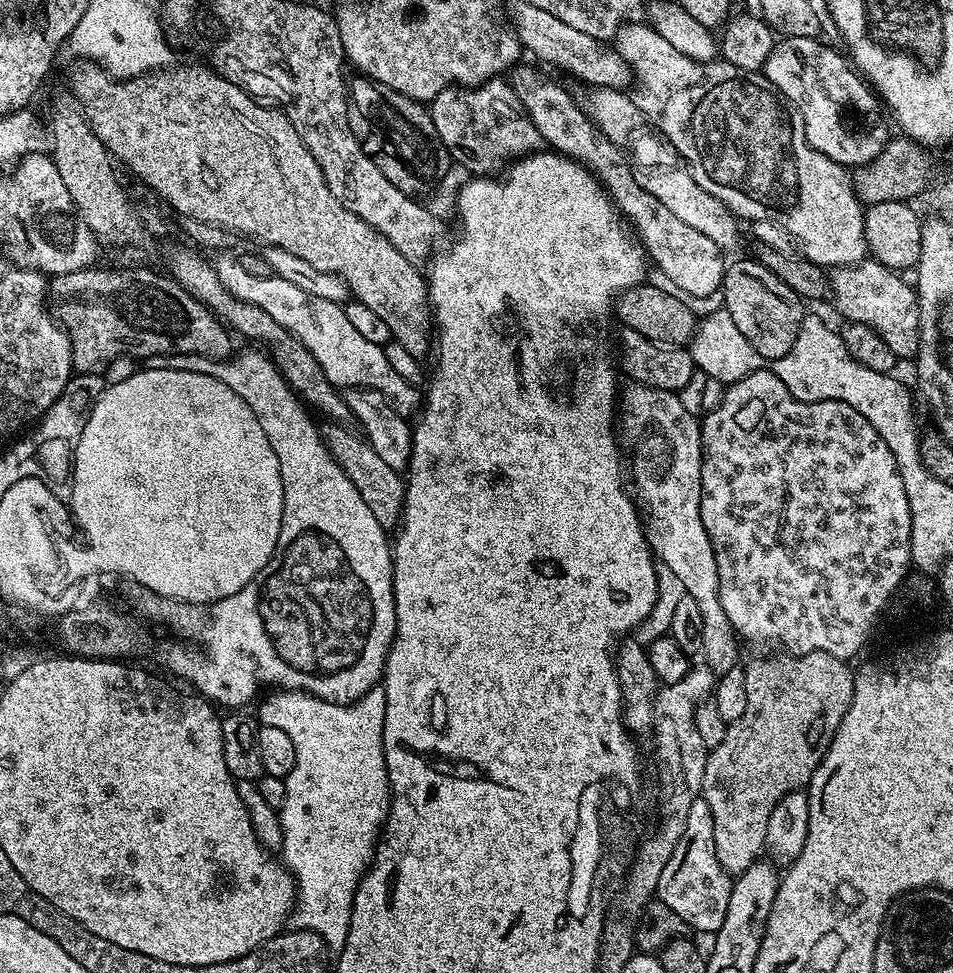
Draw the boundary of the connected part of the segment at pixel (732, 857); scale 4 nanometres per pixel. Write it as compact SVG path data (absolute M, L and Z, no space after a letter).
M811 652L805 656L793 656L791 654L780 654L777 660L760 660L753 668L744 668L746 678L746 714L742 718L731 721L726 730L726 738L722 738L722 746L711 749L708 753L706 770L702 778L700 787L702 798L710 806L710 814L714 814L714 846L718 854L718 862L729 874L739 874L744 872L754 863L757 863L759 852L763 853L766 848L766 826L770 822L770 813L774 811L774 806L786 798L786 794L807 789L812 782L812 775L818 770L826 750L832 744L836 731L842 726L842 718L846 718L846 710L854 698L854 672L845 661L834 658L825 652Z

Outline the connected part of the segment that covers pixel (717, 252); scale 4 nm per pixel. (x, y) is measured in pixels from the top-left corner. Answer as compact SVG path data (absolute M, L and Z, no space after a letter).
M523 64L511 69L510 83L519 107L534 122L538 134L542 134L544 138L544 144L549 149L559 152L561 156L571 156L573 160L583 164L608 189L608 195L620 209L621 217L627 220L634 229L645 252L648 253L651 263L655 267L656 264L660 267L661 274L673 284L671 287L677 293L688 297L690 295L706 296L721 291L726 267L725 253L721 248L714 242L710 242L710 238L706 238L706 234L702 234L702 230L694 230L694 226L686 226L686 222L682 222L677 216L670 214L662 203L638 184L632 173L629 157L618 145L607 138L581 105L580 108L576 105L575 98L562 85L555 84L552 80L544 80L543 74L538 69Z

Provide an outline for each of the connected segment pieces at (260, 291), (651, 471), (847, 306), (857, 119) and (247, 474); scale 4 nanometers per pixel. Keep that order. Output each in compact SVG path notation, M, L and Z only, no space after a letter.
M228 254L217 255L220 257L214 260L214 270L226 286L226 290L230 290L232 300L241 300L244 304L253 304L254 307L261 308L265 317L274 318L278 326L285 328L292 336L297 336L302 346L306 346L306 350L314 354L318 366L322 366L326 378L336 389L372 388L391 401L396 411L401 414L409 414L408 412L412 411L415 413L421 407L421 389L406 382L406 378L402 378L402 374L398 374L398 370L390 366L384 353L385 345L369 342L363 334L354 330L354 325L350 323L350 318L346 318L341 305L326 298L314 298L306 294L306 290L298 290L294 282L286 282L274 275L254 278L254 274L246 274L246 270L242 270L235 255L224 255Z
M629 383L629 388L623 389L622 395L618 400L618 412L622 417L624 415L624 432L622 428L622 440L625 445L628 444L632 447L632 464L630 460L630 480L636 483L636 492L634 488L634 496L638 501L639 507L648 516L646 520L646 535L649 544L652 545L653 553L658 557L659 563L663 565L665 569L673 572L673 574L682 581L687 595L690 598L694 598L694 602L698 602L698 610L702 614L702 622L704 623L704 629L700 635L700 646L703 655L708 658L736 658L742 647L741 641L737 639L735 635L730 631L730 625L726 618L726 610L722 610L722 598L720 597L720 587L718 586L718 562L714 558L714 550L712 549L712 543L710 538L706 534L706 526L702 526L702 502L704 501L704 491L702 490L702 470L704 467L704 439L700 436L700 430L702 427L701 421L697 417L690 414L690 410L686 410L686 406L682 406L679 395L674 392L667 392L666 390L651 388L651 386L640 383Z
M865 258L858 264L850 264L846 268L837 268L830 276L830 300L836 303L836 308L845 317L845 321L854 324L865 324L876 331L894 350L898 358L915 357L919 348L919 302L917 300L917 289L911 283L903 280L899 271L882 266L878 261Z
M785 35L774 44L762 69L762 75L800 113L801 118L804 119L806 138L815 152L830 158L835 164L845 166L871 164L883 151L890 136L887 126L879 120L882 104L877 93L866 83L865 77L838 53L840 52L835 47L821 43L819 39Z
M145 366L141 372L128 376L117 382L113 388L105 387L93 403L92 411L87 413L86 429L83 444L80 445L79 463L76 464L76 512L81 524L88 528L89 539L92 540L94 560L103 569L116 569L127 572L151 584L153 597L165 596L168 600L181 604L212 604L215 600L226 598L230 594L238 594L266 562L276 549L278 534L282 530L282 510L284 494L282 470L278 466L278 454L274 454L274 446L270 446L270 438L266 438L262 426L258 426L258 418L254 418L254 410L226 382L213 376L198 374L190 370L170 370Z

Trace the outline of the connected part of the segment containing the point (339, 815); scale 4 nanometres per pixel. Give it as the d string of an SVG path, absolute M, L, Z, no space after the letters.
M377 686L353 704L326 702L309 692L276 690L269 696L272 697L260 708L259 719L286 730L296 751L294 770L283 777L285 804L278 811L280 836L284 839L282 863L296 881L296 902L290 913L290 924L293 929L305 928L323 936L329 949L339 950L346 942L356 887L371 865L384 821L388 819L388 807L392 805L384 757L386 694L383 687Z

